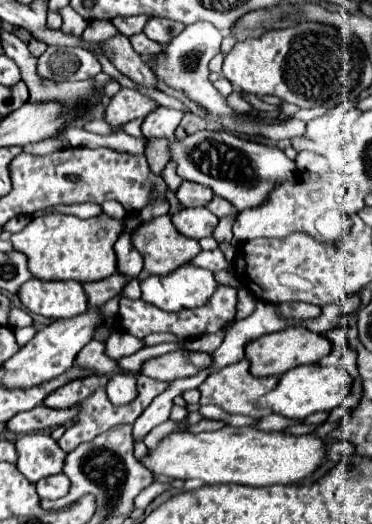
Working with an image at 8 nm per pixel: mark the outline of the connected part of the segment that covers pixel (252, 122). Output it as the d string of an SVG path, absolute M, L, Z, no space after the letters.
M195 22L195 24L187 26L179 36L175 36L175 40L171 40L161 54L157 54L153 60L145 60L145 64L151 68L151 72L161 82L165 82L169 88L173 88L177 92L183 92L191 102L201 106L207 112L207 118L205 118L207 122L217 124L227 132L235 132L239 136L263 136L263 138L271 138L271 140L287 140L287 138L301 136L305 132L305 122L299 118L285 118L275 124L259 124L257 116L239 114L239 112L231 110L227 100L217 92L217 88L209 80L209 74L211 74L209 60L219 52L221 40L223 40L223 34L213 24Z

